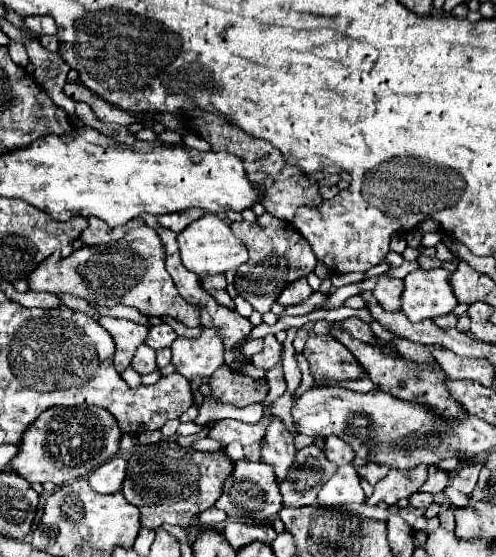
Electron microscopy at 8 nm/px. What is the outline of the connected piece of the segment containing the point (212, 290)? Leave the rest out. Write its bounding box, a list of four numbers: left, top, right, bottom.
[199,276,233,308]

